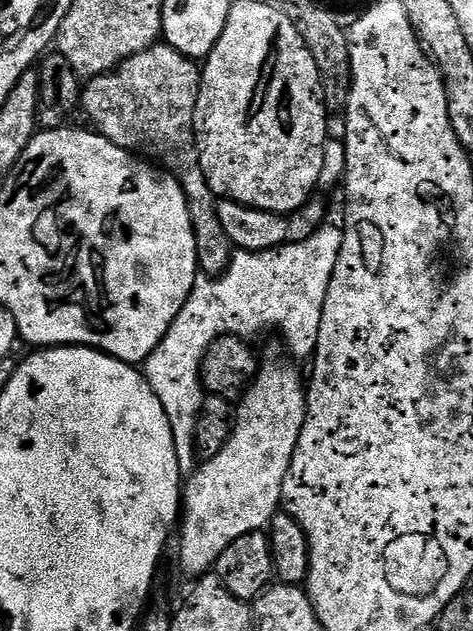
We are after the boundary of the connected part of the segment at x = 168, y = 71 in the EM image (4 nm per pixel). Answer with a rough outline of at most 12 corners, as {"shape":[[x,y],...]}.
{"shape":[[150,47],[87,80],[82,111],[169,168],[196,126],[200,72]]}

